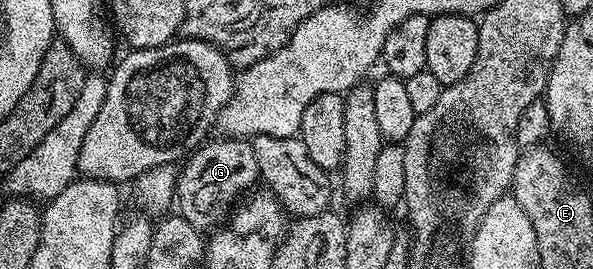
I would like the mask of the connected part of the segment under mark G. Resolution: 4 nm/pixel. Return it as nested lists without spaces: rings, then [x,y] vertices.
[[[245,137],[220,138],[214,143],[206,142],[192,152],[184,160],[177,177],[176,210],[199,229],[216,228],[230,214],[234,204],[254,186],[252,183],[257,183],[259,179],[255,150],[250,140]]]

